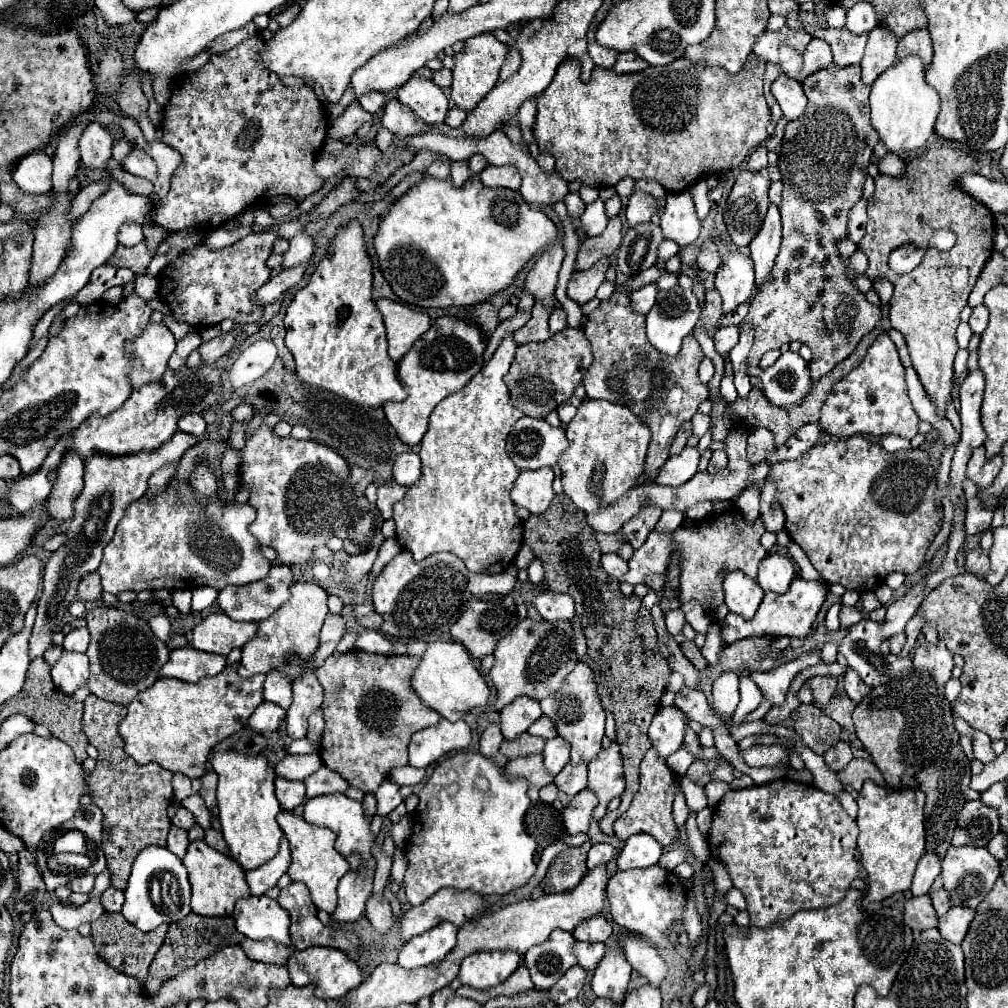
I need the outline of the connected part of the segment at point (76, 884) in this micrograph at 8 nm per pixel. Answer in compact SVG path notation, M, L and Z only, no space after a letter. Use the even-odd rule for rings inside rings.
M85 873L85 875L79 875L79 877L71 879L67 885L69 885L69 889L75 891L75 893L89 893L89 891L93 889L93 881L95 881L95 877Z

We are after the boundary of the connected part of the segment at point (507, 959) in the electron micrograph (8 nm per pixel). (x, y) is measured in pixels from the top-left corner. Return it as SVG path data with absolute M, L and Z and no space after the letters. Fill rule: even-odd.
M477 951L461 963L459 979L463 985L487 989L505 981L519 965L521 955L511 951Z

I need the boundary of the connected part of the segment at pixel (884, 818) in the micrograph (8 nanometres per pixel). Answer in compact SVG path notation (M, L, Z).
M865 781L857 797L861 863L867 871L868 890L862 900L865 907L871 902L883 901L897 891L907 891L915 873L917 861L925 853L925 821L923 805L925 793L919 789L885 789L873 781Z

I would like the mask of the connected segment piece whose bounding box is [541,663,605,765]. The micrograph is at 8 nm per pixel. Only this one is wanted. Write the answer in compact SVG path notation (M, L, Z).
M577 663L567 675L563 687L541 701L543 713L555 723L559 737L565 737L571 745L571 763L591 763L601 751L601 739L605 735L605 711L597 701L597 685L593 681L593 671L585 663Z

